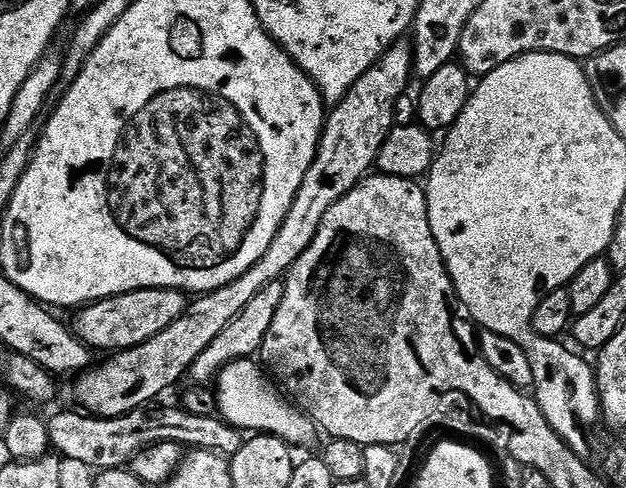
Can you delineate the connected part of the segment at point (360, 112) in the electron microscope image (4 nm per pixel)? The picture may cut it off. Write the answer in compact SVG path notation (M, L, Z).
M410 42L392 43L388 51L368 71L357 77L357 81L349 89L349 93L345 93L341 102L334 104L326 112L323 134L319 136L319 152L315 154L313 165L309 165L309 173L305 173L305 181L301 181L301 189L297 189L297 197L293 197L293 205L289 205L289 213L285 213L285 221L281 221L281 229L277 229L277 237L273 237L273 242L269 244L269 249L265 249L261 261L257 261L253 269L241 273L237 281L192 298L185 314L177 317L177 321L173 321L169 329L161 329L157 337L149 337L149 341L131 347L128 351L116 351L110 357L104 358L107 360L100 367L95 365L82 372L74 382L76 381L75 399L80 403L76 404L84 412L98 415L101 419L112 419L138 407L154 404L158 400L155 398L162 391L169 390L182 375L184 378L190 372L193 361L197 361L197 357L201 357L201 353L205 353L205 349L213 345L213 340L219 336L221 329L225 329L225 325L229 325L229 321L233 321L233 317L237 317L237 313L241 313L241 309L245 309L245 305L249 305L249 301L253 301L253 297L261 289L265 289L265 285L280 282L286 276L291 266L301 257L301 253L305 253L305 249L313 245L313 237L317 237L317 229L321 229L325 213L329 213L329 209L333 209L333 205L337 205L341 197L348 195L356 185L368 178L369 172L375 167L375 158L385 137L391 128L396 126L395 110L399 107L399 98L406 93L407 82L412 82L413 79L412 50Z

